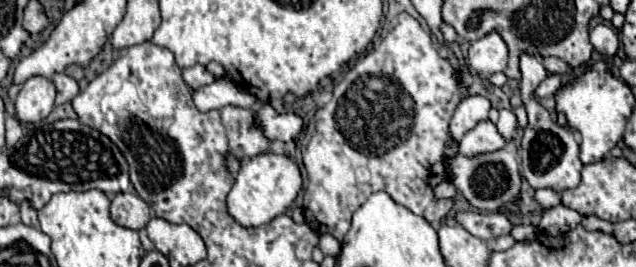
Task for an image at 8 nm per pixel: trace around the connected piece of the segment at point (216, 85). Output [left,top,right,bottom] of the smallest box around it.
[194,78,256,112]

